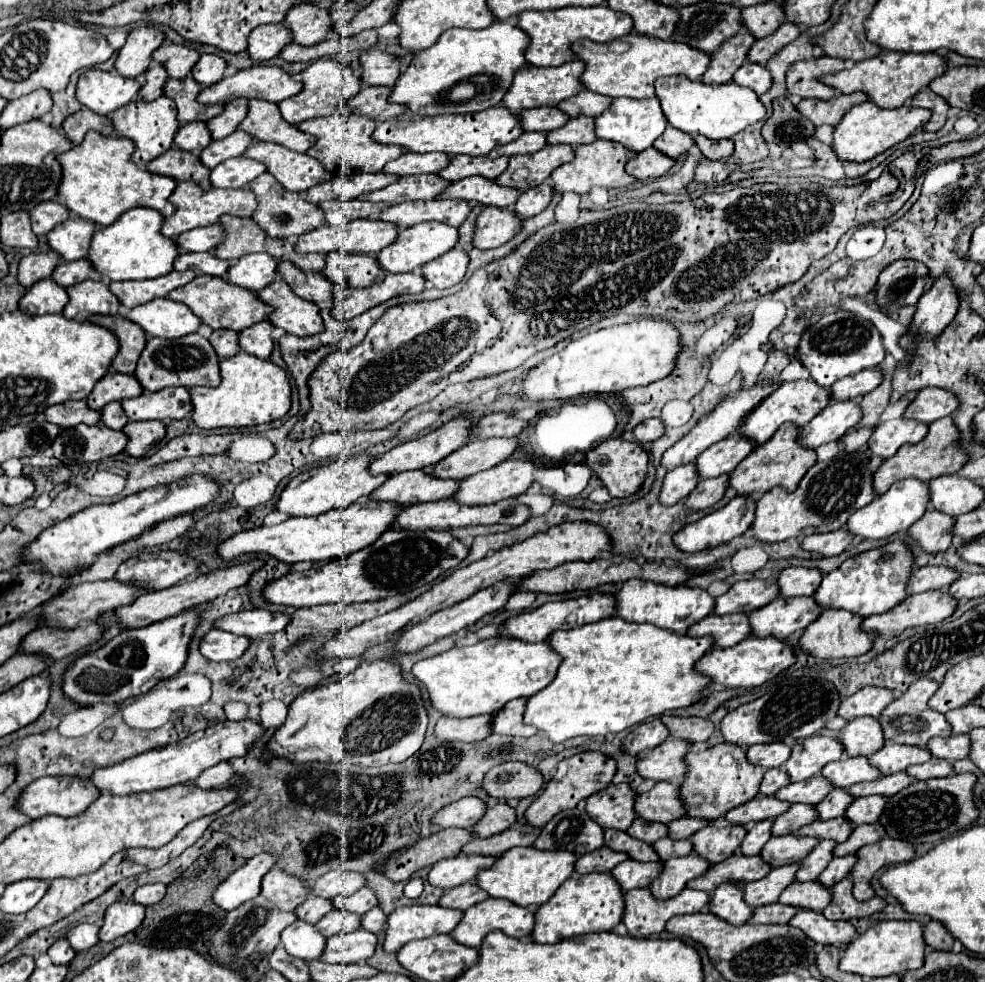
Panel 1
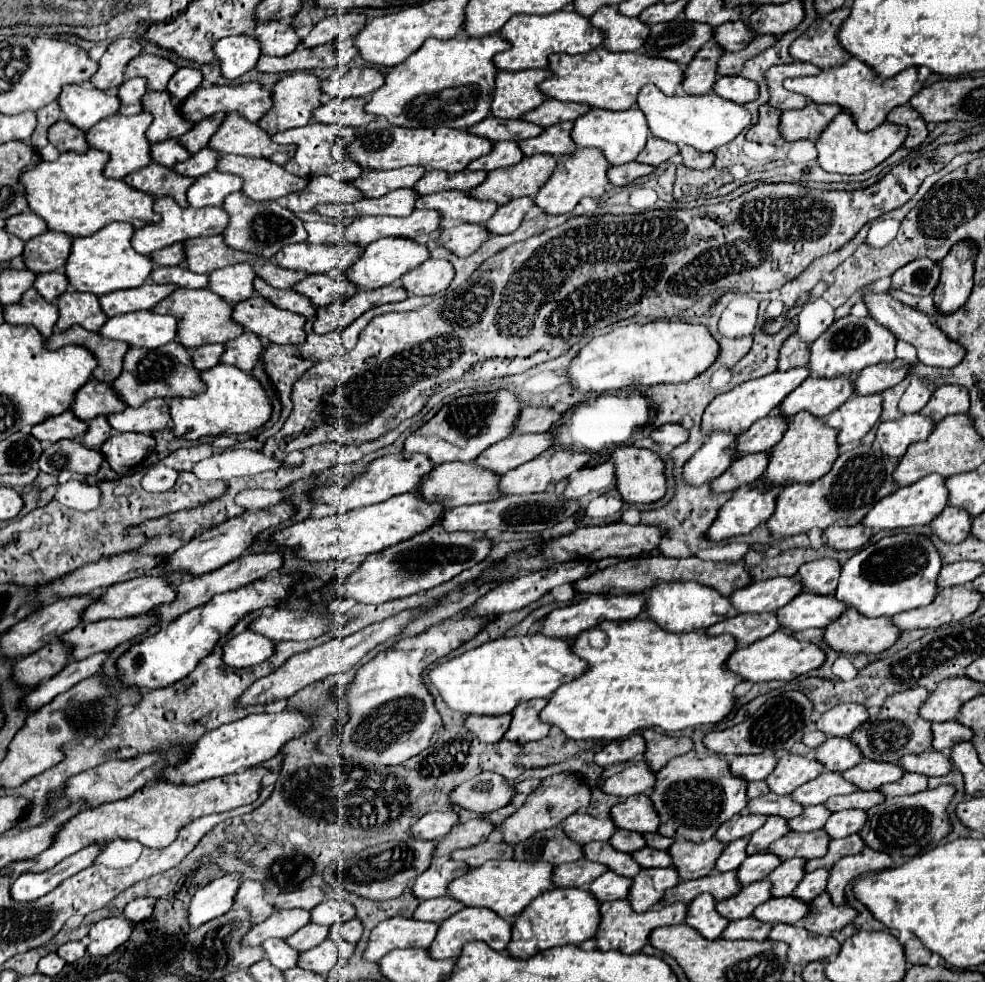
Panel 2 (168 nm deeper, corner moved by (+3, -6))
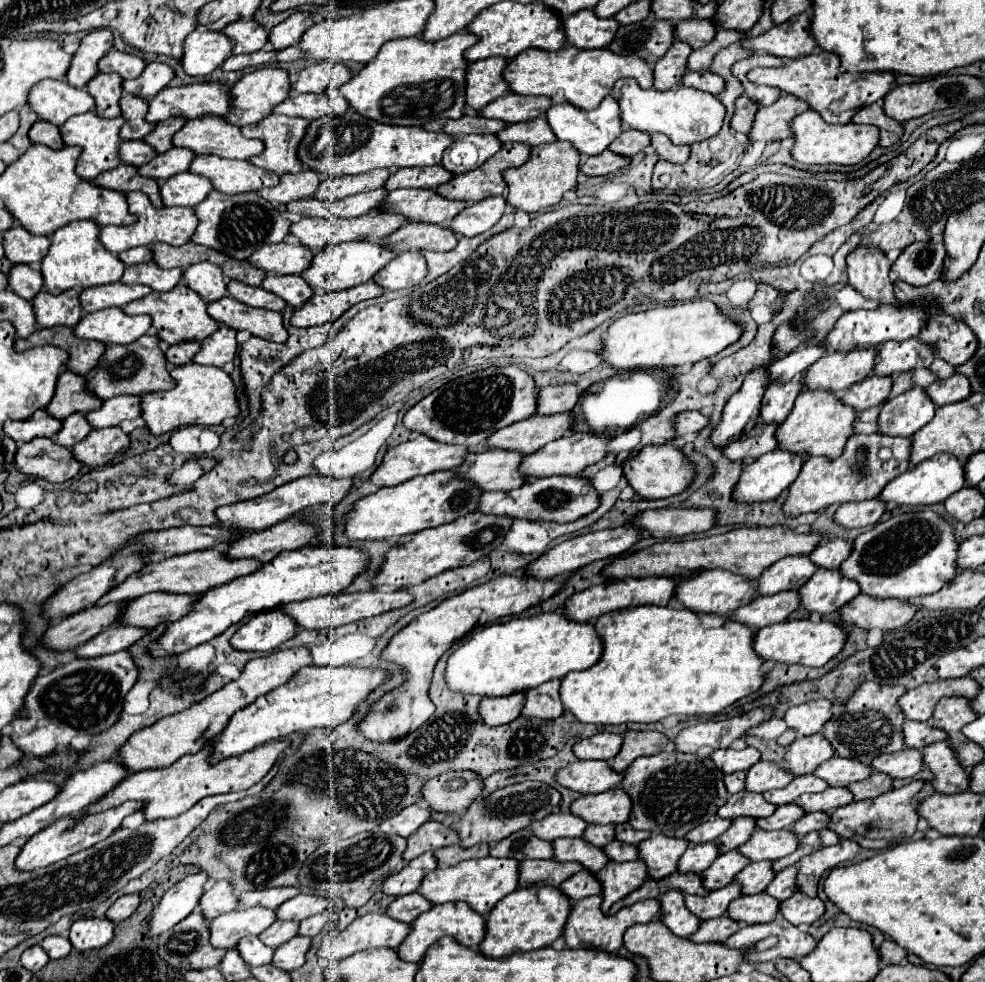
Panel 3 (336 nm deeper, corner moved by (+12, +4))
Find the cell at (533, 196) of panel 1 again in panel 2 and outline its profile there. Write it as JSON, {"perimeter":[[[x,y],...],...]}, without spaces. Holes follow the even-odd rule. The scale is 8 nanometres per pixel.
{"perimeter":[[[517,198],[509,204],[499,206],[499,210],[491,216],[491,220],[485,224],[489,232],[493,234],[509,234],[517,230],[525,218],[525,214],[533,208],[533,198]]]}

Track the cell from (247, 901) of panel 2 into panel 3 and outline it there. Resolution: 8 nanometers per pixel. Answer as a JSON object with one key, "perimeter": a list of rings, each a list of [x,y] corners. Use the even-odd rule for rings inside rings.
{"perimeter":[[[220,880],[216,882],[210,890],[206,890],[198,902],[204,918],[212,920],[216,918],[218,914],[226,914],[234,908],[238,908],[238,900],[236,900],[236,894],[230,886],[230,882],[226,880]]]}

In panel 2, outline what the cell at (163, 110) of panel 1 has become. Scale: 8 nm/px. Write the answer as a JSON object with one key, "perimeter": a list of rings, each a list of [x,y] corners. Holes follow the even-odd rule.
{"perimeter":[[[141,112],[135,116],[121,116],[121,114],[113,114],[105,120],[101,120],[99,124],[95,124],[91,130],[87,130],[87,140],[93,148],[109,152],[111,160],[105,166],[105,176],[109,178],[125,178],[127,174],[145,168],[151,160],[149,160],[149,148],[151,142],[147,140],[147,128],[153,122],[153,116],[149,116],[149,112]]]}

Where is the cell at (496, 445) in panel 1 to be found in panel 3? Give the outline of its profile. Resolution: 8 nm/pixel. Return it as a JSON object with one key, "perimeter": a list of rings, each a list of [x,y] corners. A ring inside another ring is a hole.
{"perimeter":[[[562,412],[552,416],[534,414],[532,418],[514,422],[512,426],[494,432],[486,442],[492,444],[494,448],[532,454],[542,446],[546,446],[548,442],[562,438],[572,428],[572,424],[574,424],[572,412]]]}

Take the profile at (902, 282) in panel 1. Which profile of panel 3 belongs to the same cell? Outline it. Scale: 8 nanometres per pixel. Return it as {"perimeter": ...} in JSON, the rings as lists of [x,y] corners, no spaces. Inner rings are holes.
{"perimeter":[[[914,242],[902,250],[892,270],[902,282],[912,286],[926,286],[942,276],[944,258],[944,242]]]}

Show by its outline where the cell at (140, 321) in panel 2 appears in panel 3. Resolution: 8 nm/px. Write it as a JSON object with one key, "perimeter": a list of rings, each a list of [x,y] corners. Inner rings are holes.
{"perimeter":[[[104,308],[84,314],[72,328],[76,338],[96,340],[102,344],[132,344],[150,328],[150,316],[128,316],[120,308]]]}

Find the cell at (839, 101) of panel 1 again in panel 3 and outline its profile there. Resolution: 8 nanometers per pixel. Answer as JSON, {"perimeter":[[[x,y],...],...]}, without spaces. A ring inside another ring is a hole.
{"perimeter":[[[782,94],[772,106],[768,108],[758,108],[754,116],[752,130],[748,132],[750,142],[774,142],[774,140],[784,140],[790,138],[790,120],[798,114],[808,110],[808,106],[792,94]]]}

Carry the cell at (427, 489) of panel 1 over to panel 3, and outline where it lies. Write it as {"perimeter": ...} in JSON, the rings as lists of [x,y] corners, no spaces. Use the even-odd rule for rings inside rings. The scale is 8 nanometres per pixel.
{"perimeter":[[[496,448],[480,454],[468,454],[464,460],[464,478],[472,480],[486,492],[512,490],[528,482],[528,476],[520,474],[520,460],[524,460],[524,454]]]}

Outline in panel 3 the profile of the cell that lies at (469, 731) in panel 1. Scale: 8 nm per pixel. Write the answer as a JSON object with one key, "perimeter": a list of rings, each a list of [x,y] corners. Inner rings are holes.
{"perimeter":[[[510,694],[508,698],[482,698],[480,714],[488,726],[500,726],[520,716],[524,708],[524,694]]]}

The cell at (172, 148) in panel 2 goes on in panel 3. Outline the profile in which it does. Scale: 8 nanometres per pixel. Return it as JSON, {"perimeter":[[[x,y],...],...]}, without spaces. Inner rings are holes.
{"perimeter":[[[128,140],[120,142],[120,162],[130,166],[142,166],[144,162],[150,162],[156,156],[156,152],[142,140]]]}

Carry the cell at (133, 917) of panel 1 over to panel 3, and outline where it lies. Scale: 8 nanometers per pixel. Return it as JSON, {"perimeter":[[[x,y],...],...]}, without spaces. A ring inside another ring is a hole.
{"perimeter":[[[84,918],[70,926],[70,942],[74,950],[102,948],[112,940],[114,924],[108,918]]]}

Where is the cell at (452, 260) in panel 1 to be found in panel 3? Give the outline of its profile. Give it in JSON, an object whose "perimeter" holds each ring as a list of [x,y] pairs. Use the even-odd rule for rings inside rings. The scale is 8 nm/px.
{"perimeter":[[[404,252],[392,258],[376,278],[372,278],[378,286],[384,290],[402,290],[402,288],[412,288],[422,282],[426,276],[426,260],[422,258],[420,252]]]}

